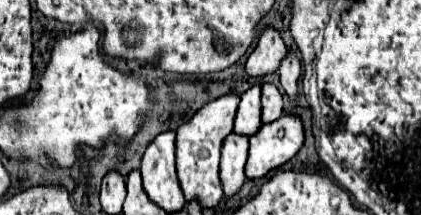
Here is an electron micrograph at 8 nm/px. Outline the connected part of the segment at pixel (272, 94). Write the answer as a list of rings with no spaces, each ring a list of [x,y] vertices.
[[[263,84],[261,88],[261,124],[277,120],[283,112],[283,96],[273,84]]]

